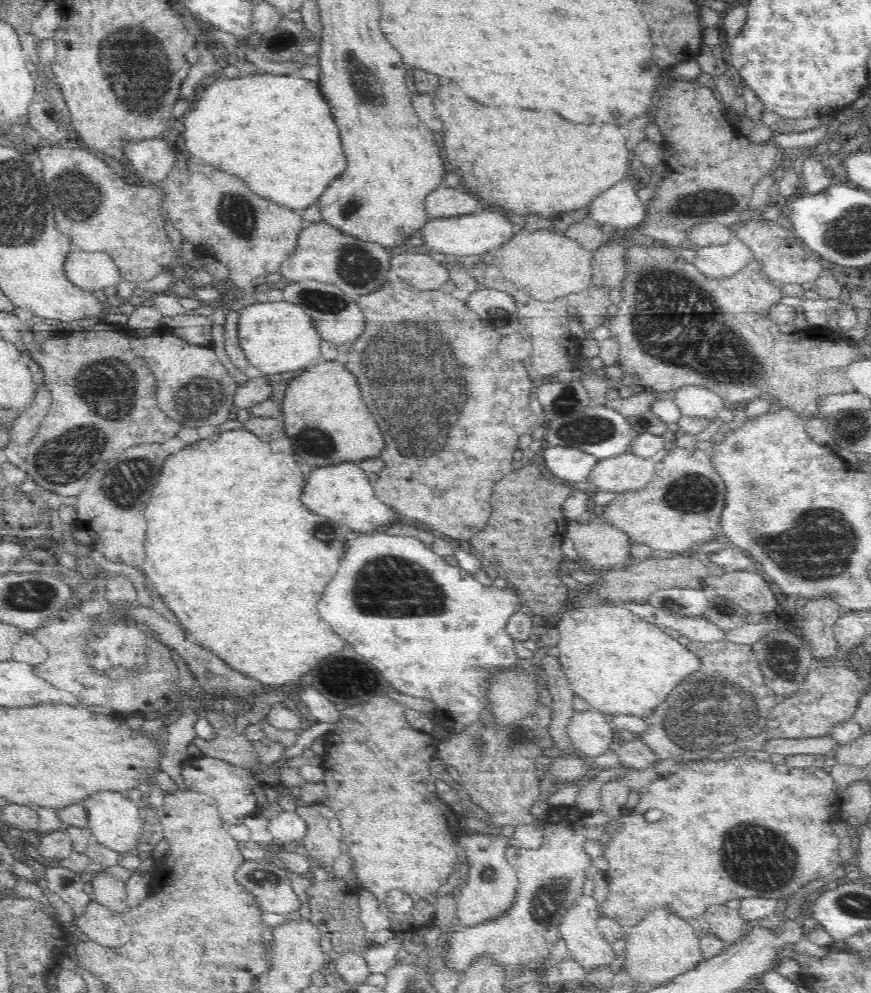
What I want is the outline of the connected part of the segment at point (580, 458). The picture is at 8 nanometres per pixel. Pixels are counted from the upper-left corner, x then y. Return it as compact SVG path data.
M550 446L544 450L544 463L552 476L566 483L584 486L598 460L577 448Z

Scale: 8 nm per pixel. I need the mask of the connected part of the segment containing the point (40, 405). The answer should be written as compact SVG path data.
M45 382L35 391L33 405L29 407L28 411L20 413L12 426L13 442L26 446L36 436L38 428L40 428L49 406L51 406L50 394L51 392Z

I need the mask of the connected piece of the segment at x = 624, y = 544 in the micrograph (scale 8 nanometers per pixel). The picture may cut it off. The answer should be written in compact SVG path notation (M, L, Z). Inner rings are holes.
M590 507L590 510L587 524L567 521L567 537L586 562L608 568L623 567L633 545L628 535L608 524L596 507Z

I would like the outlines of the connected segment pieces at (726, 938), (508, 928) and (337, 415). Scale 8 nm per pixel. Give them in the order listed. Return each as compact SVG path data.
M725 905L709 907L703 914L710 924L710 932L728 945L741 939L748 929L747 923L739 912Z
M577 806L550 808L544 826L544 842L540 848L534 850L514 846L506 848L504 857L514 867L519 881L518 894L516 894L512 908L506 914L502 914L500 918L486 920L482 924L471 927L460 927L446 934L444 944L448 946L448 950L442 952L443 956L447 956L443 966L456 971L456 974L460 976L464 976L463 972L480 956L489 956L498 965L513 969L516 966L532 962L538 963L549 955L553 946L562 938L558 927L562 923L564 914L582 896L582 888L584 888L587 880L586 868L591 865L590 857L584 852L586 828L582 826L582 821L585 817L587 815L583 814Z
M319 360L310 364L302 374L294 377L284 392L284 402L281 406L282 426L284 435L292 443L292 448L298 456L314 468L326 468L342 462L358 462L368 458L376 458L384 450L382 434L366 408L360 390L356 386L356 378L337 361Z

